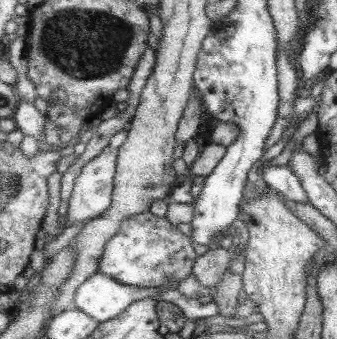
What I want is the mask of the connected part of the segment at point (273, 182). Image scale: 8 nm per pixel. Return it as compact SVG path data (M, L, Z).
M265 162L261 169L264 183L271 191L295 202L307 202L306 194L299 179L292 173L288 165L272 165Z

